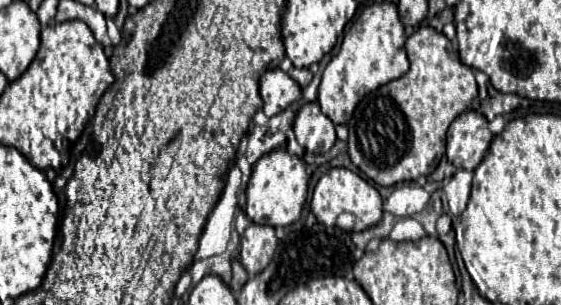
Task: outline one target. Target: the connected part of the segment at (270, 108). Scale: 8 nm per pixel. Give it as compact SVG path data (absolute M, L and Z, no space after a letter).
M267 70L261 76L261 98L265 102L265 116L275 116L283 112L291 102L301 98L301 86L283 70Z

